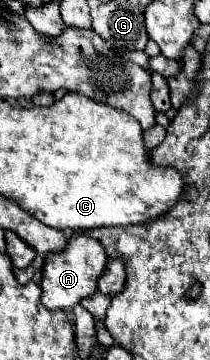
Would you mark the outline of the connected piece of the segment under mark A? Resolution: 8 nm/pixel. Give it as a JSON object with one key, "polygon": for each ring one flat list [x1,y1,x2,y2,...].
{"polygon":[[72,232,64,250,52,252,46,256,46,262,42,268,42,284,40,284,42,304,48,310,70,310,84,296,94,294,96,292,96,280,104,272,106,260,108,260,108,256,96,238,92,238,84,232]]}

